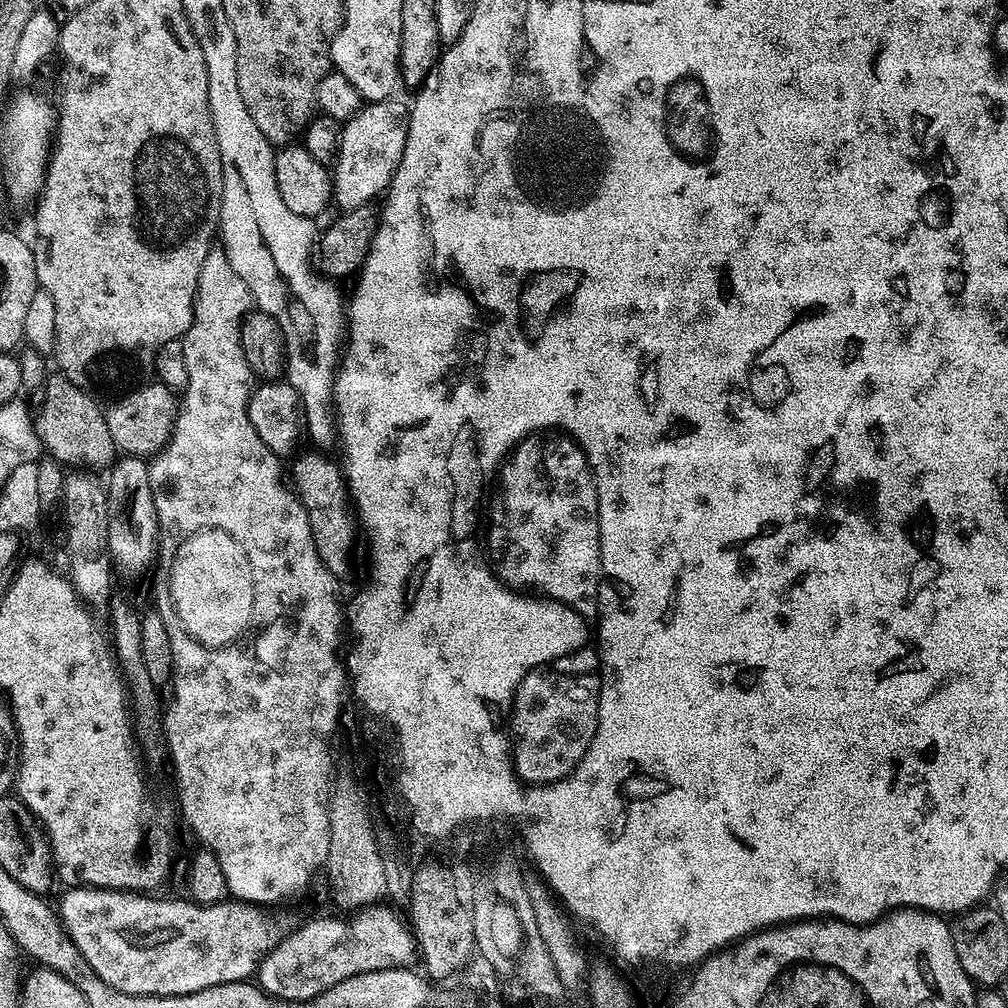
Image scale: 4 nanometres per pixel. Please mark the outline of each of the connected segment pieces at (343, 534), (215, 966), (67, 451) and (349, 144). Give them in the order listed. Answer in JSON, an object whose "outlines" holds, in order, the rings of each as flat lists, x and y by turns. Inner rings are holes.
{"outlines":[[[312,451,316,452,304,452,293,462,290,487,306,510,318,558,322,558,324,565,340,578,348,568,348,555,352,552,356,536,358,540,358,528,350,511,350,497,341,465,337,461,335,464,330,457,323,456,320,453,323,451]],[[68,886,63,891,64,893,60,896,60,908,58,906,60,927,74,942,74,946,78,946,82,958,86,958,86,962,90,962,94,974,98,974,98,978,102,978,102,982,114,986,114,990,125,992,126,994,134,994,135,996,181,996,182,994,194,994,198,990,206,990,206,986,218,986,219,984,229,984,239,980,247,981,259,968,261,960,267,956,268,951,273,948,278,939,278,933,264,921,264,916,260,913,263,911,252,904,243,902,197,904,188,898,183,898,184,900,156,900,160,898,152,894,115,892,113,888]],[[63,374,55,375,49,375,44,380,44,397,40,400,40,409,35,409,34,412,35,428,43,451,47,454,49,452,48,456,53,461,64,466,111,465,117,451,112,444,110,430,104,432,106,424,100,424,101,416,96,416,96,410,101,405,92,408,93,404,88,404,88,400,84,400,84,395,80,396,85,390,81,385,75,384],[68,400,72,400,72,404,68,404]],[[400,98,373,100,365,103,360,111,355,112,349,120,343,121,338,132,334,167,330,172,335,207,340,207,340,210,344,212,353,212,355,208,371,205,373,203,371,200,376,195,379,197,381,194,387,193,388,183,391,182,398,170,398,162,402,162,402,150,406,150,409,111,409,105,403,104]]]}

